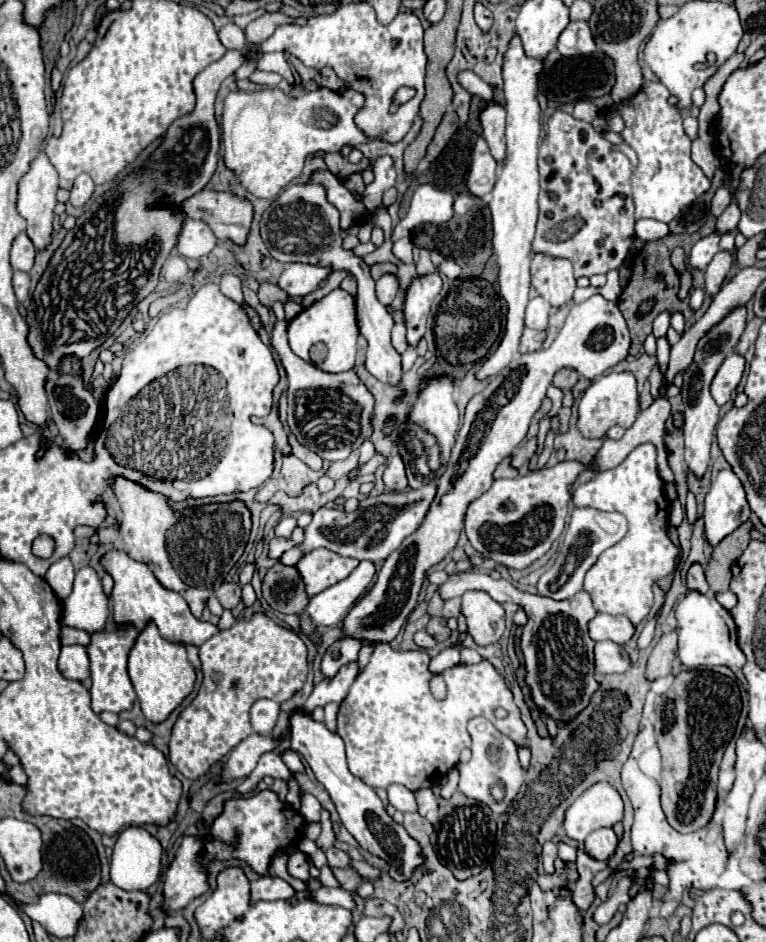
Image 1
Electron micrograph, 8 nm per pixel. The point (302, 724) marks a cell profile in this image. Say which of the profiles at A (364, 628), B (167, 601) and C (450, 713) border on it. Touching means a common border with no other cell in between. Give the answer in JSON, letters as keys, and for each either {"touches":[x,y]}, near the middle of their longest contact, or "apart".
{"A":"apart","B":"apart","C":{"touches":[347,763]}}

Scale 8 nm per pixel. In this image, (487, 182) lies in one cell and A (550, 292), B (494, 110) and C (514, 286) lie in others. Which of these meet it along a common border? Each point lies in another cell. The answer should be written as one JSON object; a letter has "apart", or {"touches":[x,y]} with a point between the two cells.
{"A":"apart","B":{"touches":[489,151]},"C":{"touches":[495,183]}}

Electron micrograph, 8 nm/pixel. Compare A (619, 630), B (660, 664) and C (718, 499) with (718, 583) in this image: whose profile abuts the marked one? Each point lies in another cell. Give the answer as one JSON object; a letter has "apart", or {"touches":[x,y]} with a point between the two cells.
{"A":"apart","B":"apart","C":{"touches":[731,533]}}

